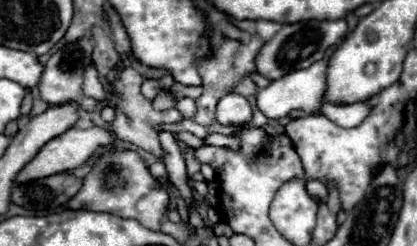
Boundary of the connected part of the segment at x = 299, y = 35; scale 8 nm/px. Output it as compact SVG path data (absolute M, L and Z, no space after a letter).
M338 19L338 21L302 21L302 23L290 23L284 25L274 39L270 39L262 51L256 57L256 69L258 73L270 77L270 79L278 79L290 71L296 69L306 69L308 65L320 61L326 53L326 49L330 49L332 45L336 45L344 35L348 33L348 23L346 19Z

